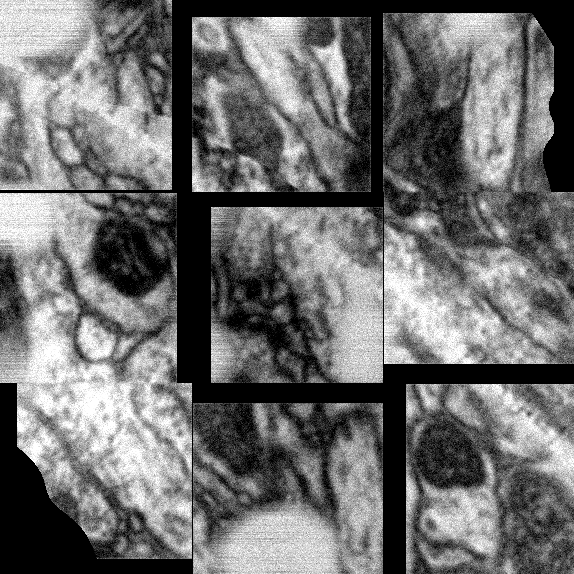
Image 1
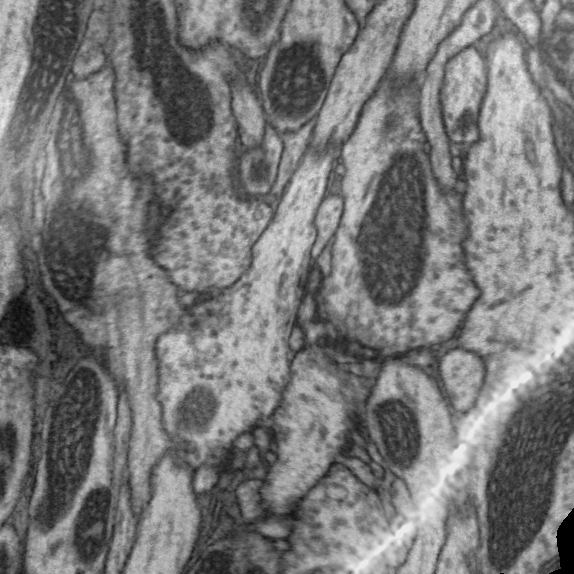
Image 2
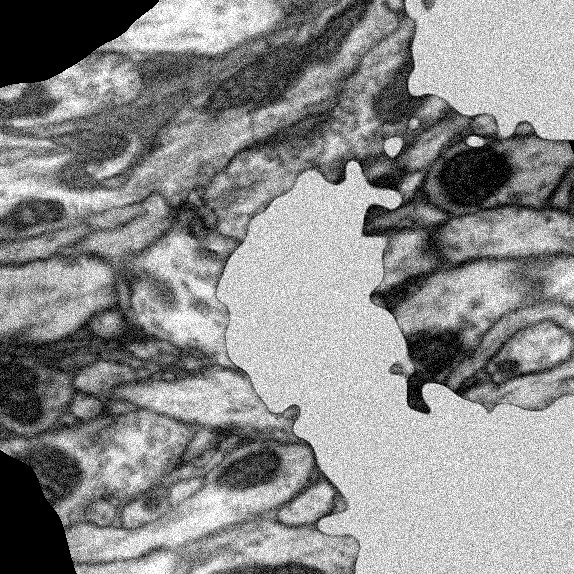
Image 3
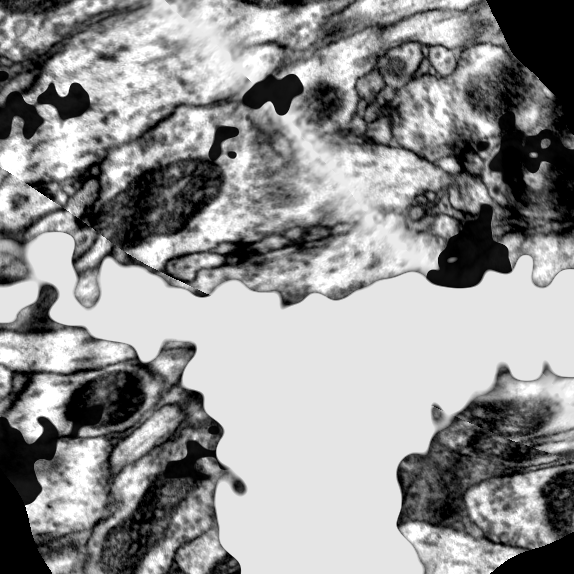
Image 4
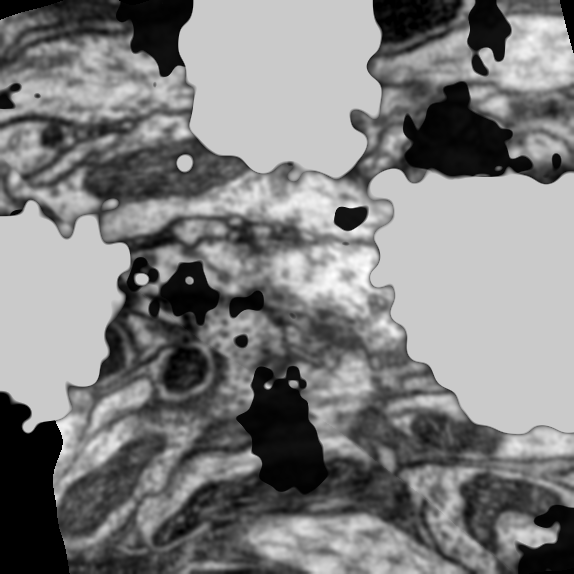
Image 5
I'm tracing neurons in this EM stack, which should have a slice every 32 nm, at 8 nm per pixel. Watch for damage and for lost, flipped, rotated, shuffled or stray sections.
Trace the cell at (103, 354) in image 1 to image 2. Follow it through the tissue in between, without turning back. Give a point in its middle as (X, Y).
(460, 369)

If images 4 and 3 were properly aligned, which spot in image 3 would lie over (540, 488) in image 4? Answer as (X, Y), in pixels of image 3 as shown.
(61, 105)

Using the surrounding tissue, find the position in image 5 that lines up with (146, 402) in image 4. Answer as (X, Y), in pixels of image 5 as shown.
(129, 366)

